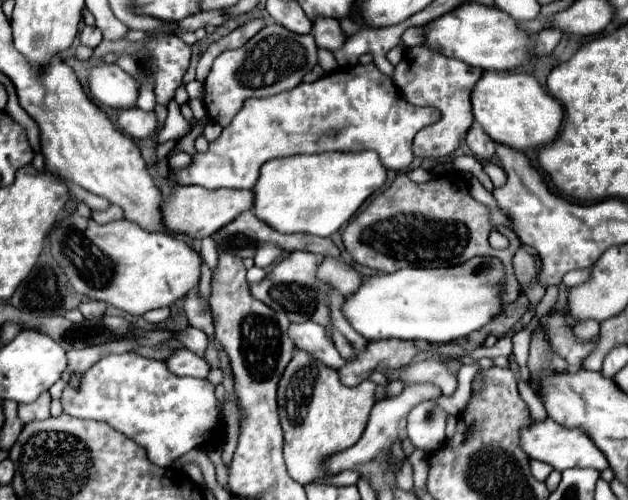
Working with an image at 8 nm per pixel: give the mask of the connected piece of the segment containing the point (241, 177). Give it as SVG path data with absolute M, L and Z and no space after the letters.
M373 63L365 67L357 65L351 71L341 69L313 83L299 83L295 89L267 99L247 99L221 135L209 143L209 149L191 155L191 165L171 169L171 175L179 185L199 185L211 191L253 189L259 167L271 159L327 151L357 153L367 149L377 151L387 169L407 171L413 161L413 137L439 117L437 109L407 103L393 81Z

